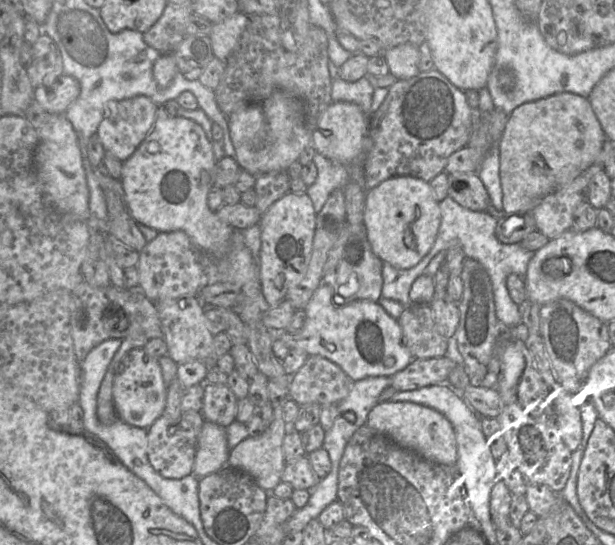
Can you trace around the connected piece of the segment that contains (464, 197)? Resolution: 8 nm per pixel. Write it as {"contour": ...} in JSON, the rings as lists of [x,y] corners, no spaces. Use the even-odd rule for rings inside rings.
{"contour":[[[477,172],[448,174],[448,196],[472,211],[486,211],[491,204],[488,191]]]}

